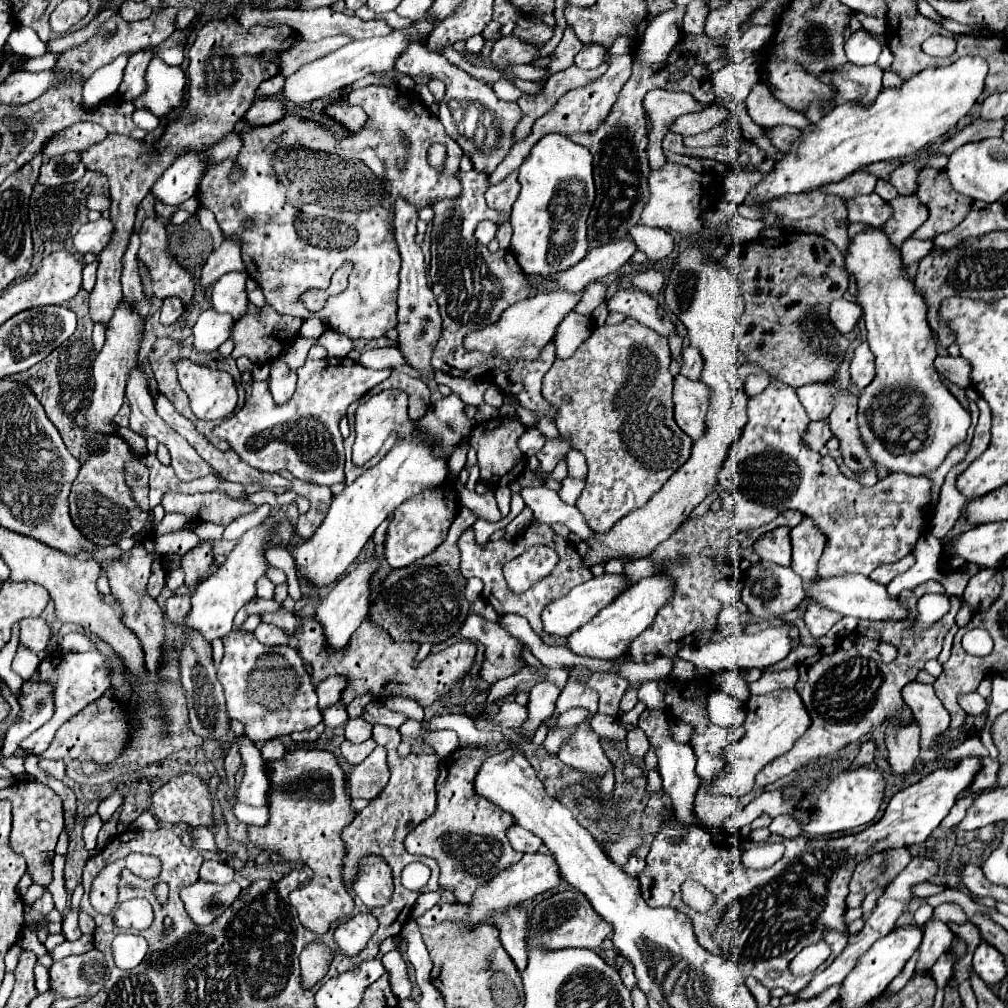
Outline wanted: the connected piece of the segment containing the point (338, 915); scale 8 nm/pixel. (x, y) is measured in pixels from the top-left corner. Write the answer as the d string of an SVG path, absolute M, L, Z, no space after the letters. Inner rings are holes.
M289 751L281 763L269 763L271 771L271 821L267 827L249 827L249 841L259 845L271 845L285 861L301 861L309 865L315 875L307 887L301 887L289 895L289 901L299 913L301 923L315 935L327 933L333 921L343 921L353 907L353 897L343 885L343 857L347 855L341 831L355 819L351 797L345 789L345 771L329 751ZM279 803L295 803L279 805Z

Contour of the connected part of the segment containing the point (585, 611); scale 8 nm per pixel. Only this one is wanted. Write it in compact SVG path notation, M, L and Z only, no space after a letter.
M599 575L589 579L587 583L581 583L577 587L573 587L565 597L549 603L543 611L541 611L541 621L543 621L543 633L545 635L555 635L555 637L569 637L573 631L577 631L577 627L581 627L581 623L589 621L593 615L597 615L597 611L601 611L601 607L607 607L609 601L613 601L615 597L621 595L621 591L625 589L627 579L625 575Z

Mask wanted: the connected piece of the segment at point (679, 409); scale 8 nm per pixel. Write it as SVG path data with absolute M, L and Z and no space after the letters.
M683 375L675 377L675 419L677 425L697 441L705 433L705 421L709 411L709 387L701 381L691 381Z

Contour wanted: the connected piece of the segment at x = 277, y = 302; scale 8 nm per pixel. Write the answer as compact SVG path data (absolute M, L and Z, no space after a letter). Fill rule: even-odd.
M369 85L365 89L357 89L357 91L351 91L349 95L349 103L353 105L361 105L365 109L365 113L369 115L369 127L365 127L365 131L359 131L357 135L349 133L347 137L339 139L335 137L329 129L325 129L323 125L311 121L311 119L299 119L295 115L283 119L283 121L277 121L277 123L271 123L271 125L265 125L265 127L255 127L253 131L245 131L243 135L243 149L241 149L241 155L237 157L237 165L243 169L243 175L241 179L237 181L231 181L231 171L233 171L233 163L221 163L221 167L209 167L209 171L205 173L205 179L201 181L201 187L197 189L197 197L199 197L199 203L201 207L207 207L215 213L217 217L217 223L219 227L223 229L225 235L229 237L237 237L241 239L241 251L243 251L243 263L249 271L249 277L255 279L259 283L259 287L263 289L263 295L267 299L267 303L279 313L279 315L293 315L293 317L301 317L301 319L309 319L309 317L319 317L325 325L331 325L329 329L333 331L347 335L351 339L377 339L377 337L383 337L387 329L395 327L397 325L397 271L401 267L401 257L399 257L399 251L397 251L397 243L393 239L393 199L397 195L405 195L405 199L409 199L411 203L417 203L419 209L427 207L433 203L433 199L455 199L459 193L461 193L461 183L457 183L457 171L459 171L459 161L461 161L461 147L445 133L445 129L441 127L441 121L439 119L433 119L433 115L429 115L429 109L421 103L421 99L411 91L399 91L399 89L393 89L393 87L377 87L377 85ZM433 143L441 143L447 147L447 165L437 171L429 165L427 161L427 149L433 145ZM245 219L251 219L251 227L243 227L243 221ZM345 261L351 261L353 263L353 269L351 269L351 277L349 277L349 287L347 291L343 291L341 295L337 297L329 297L325 307L319 309L319 311L307 311L305 305L301 303L301 295L309 289L327 289L329 287L329 281L331 281L331 275L345 263Z

